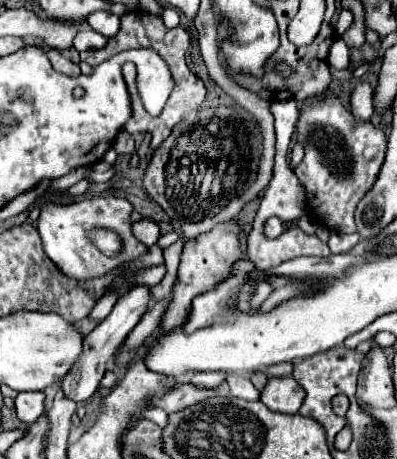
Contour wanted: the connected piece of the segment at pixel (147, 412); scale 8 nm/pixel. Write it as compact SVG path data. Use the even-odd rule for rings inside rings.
M159 407L145 409L142 412L142 415L145 419L155 422L161 428L164 428L164 426L167 424L168 415L163 409Z

